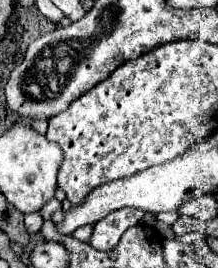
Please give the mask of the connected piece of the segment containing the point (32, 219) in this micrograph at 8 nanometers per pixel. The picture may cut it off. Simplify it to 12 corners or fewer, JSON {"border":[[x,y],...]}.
{"border":[[39,213],[25,215],[25,227],[31,235],[41,231]]}

